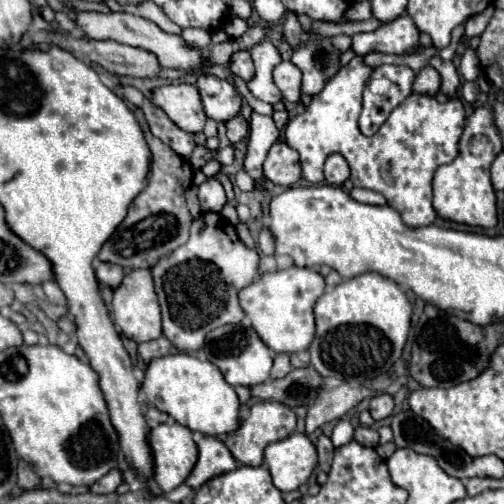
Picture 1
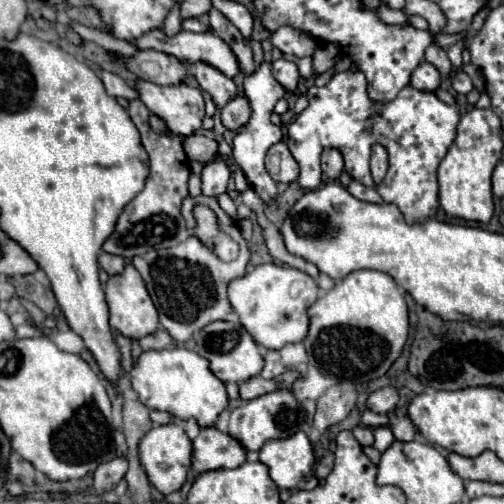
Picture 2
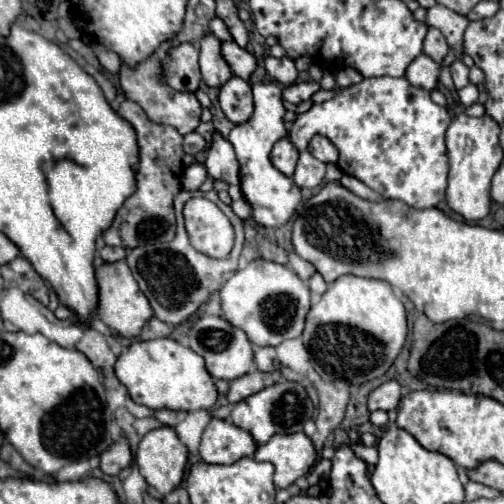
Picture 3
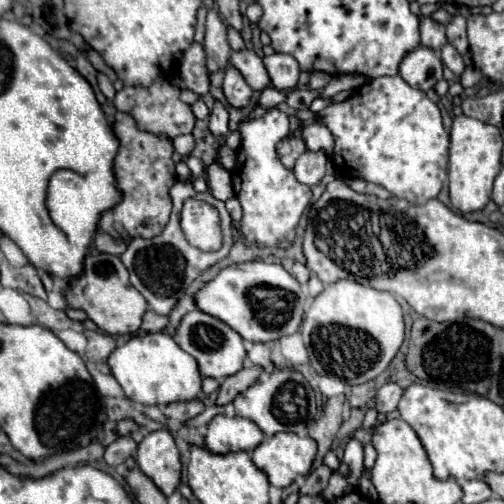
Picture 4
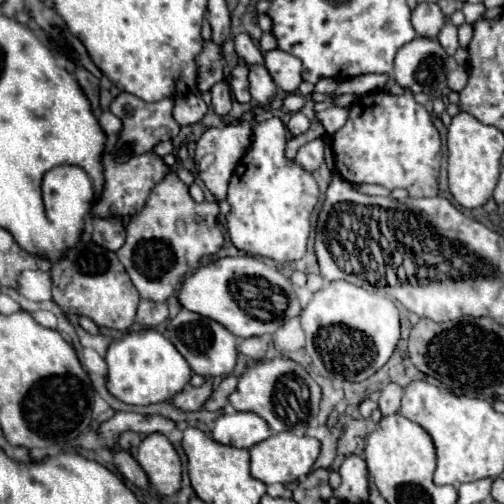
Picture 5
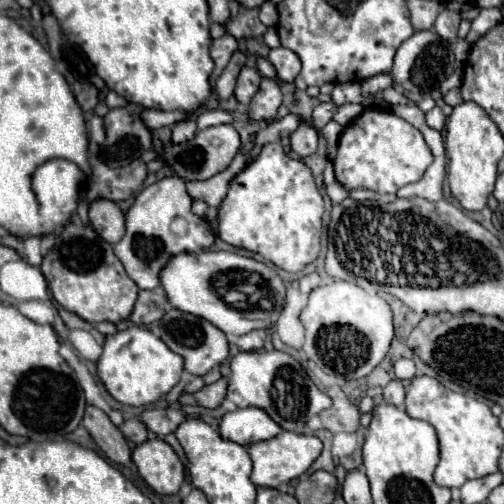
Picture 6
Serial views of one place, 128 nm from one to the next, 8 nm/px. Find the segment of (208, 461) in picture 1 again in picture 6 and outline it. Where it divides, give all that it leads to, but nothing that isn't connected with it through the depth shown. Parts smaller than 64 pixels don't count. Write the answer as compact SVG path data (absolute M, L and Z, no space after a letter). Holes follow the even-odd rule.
M242 408L228 412L220 422L220 434L240 446L250 446L260 440L270 440L278 436L282 428L262 410L262 408Z

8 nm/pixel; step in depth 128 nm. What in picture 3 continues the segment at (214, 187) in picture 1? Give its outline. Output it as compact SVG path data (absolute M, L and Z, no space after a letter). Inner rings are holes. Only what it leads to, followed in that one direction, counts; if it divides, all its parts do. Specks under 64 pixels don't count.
M216 130L210 150L206 154L204 166L208 170L208 178L200 186L202 192L212 190L212 180L224 180L226 184L238 184L238 160L232 144Z

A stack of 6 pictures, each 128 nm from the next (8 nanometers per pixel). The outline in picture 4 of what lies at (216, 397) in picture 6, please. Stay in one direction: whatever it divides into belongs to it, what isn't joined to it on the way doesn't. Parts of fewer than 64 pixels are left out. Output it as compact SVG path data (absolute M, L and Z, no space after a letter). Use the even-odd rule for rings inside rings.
M254 366L254 368L248 368L248 370L242 368L240 372L228 376L228 378L222 382L220 390L218 390L216 404L218 404L218 406L230 404L240 392L244 392L244 388L252 386L252 384L258 380L260 374L262 374L262 368L260 368L260 366Z

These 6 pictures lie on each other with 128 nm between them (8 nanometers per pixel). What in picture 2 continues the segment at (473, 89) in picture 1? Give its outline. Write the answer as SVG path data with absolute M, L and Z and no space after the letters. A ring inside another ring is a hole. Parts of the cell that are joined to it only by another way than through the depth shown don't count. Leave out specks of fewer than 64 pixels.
M456 70L452 74L452 88L458 92L458 94L468 94L472 90L472 80L470 76L464 72L464 70Z

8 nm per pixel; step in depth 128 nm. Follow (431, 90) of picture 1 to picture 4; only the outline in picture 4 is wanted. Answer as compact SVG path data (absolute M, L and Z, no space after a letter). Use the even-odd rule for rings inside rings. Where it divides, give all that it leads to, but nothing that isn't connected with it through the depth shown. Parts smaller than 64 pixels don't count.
M418 46L402 58L398 74L412 88L420 88L422 92L426 92L442 80L442 60L436 50Z

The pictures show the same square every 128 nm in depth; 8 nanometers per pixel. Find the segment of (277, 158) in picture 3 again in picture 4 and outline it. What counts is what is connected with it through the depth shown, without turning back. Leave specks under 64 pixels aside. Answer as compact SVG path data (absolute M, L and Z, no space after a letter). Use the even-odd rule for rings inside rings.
M288 136L288 138L284 138L284 140L278 144L276 150L278 150L280 162L282 162L286 168L294 168L296 158L306 150L306 144L304 144L304 140L298 138L298 136Z

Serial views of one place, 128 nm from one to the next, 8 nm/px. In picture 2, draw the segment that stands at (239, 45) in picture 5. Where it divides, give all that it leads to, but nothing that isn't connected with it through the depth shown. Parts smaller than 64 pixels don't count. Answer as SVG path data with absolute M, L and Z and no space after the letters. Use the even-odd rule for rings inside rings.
M184 20L182 22L182 30L190 30L190 32L212 32L212 26L206 20Z

